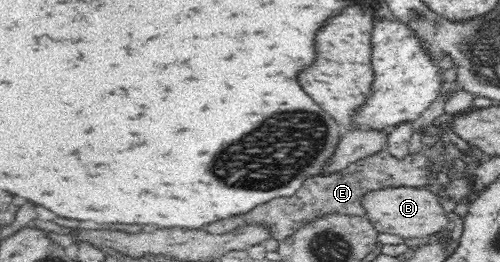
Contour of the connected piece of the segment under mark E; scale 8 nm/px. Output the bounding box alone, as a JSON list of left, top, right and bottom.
[241,150,442,241]

